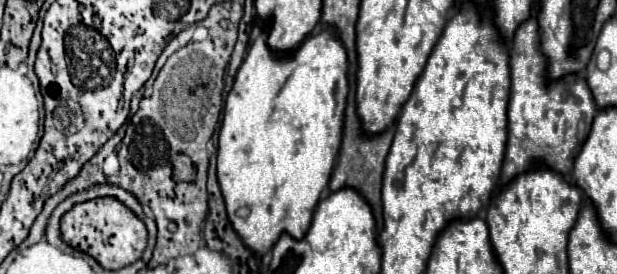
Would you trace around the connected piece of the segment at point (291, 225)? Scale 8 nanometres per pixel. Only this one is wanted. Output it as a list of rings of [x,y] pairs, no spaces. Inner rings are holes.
[[[333,26],[321,28],[301,42],[293,52],[277,52],[267,46],[267,28],[251,42],[245,60],[239,66],[233,86],[225,100],[223,122],[219,128],[217,177],[225,198],[229,222],[237,226],[237,234],[249,242],[251,250],[265,254],[281,236],[281,230],[301,238],[309,228],[313,210],[329,182],[335,158],[341,146],[343,114],[349,94],[347,82],[349,58]],[[249,206],[249,216],[241,218],[239,208]]]

